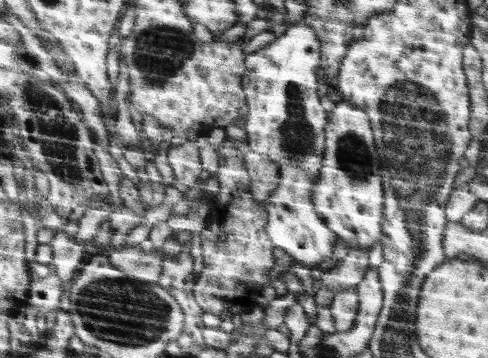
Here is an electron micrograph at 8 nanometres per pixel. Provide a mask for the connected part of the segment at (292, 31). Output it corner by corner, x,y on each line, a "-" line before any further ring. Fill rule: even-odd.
300,18
292,22
284,33
276,37
262,49
250,53
246,58
246,72
242,77
242,86
245,86
246,105
249,112
246,124
242,129
246,136
246,145
250,151
256,152
262,157
274,163
278,163
280,178
276,190
268,196
264,205
269,213
266,234
274,240
274,246
282,248
286,254
292,257
292,262
306,264
308,267
318,267
322,260
332,258
335,254
336,234
328,227
328,224
316,211
313,201
313,186
321,175
322,154
324,154
324,138
326,129
326,112
320,106
320,98
316,94
318,90
318,78
316,68
321,62
321,41
312,26

